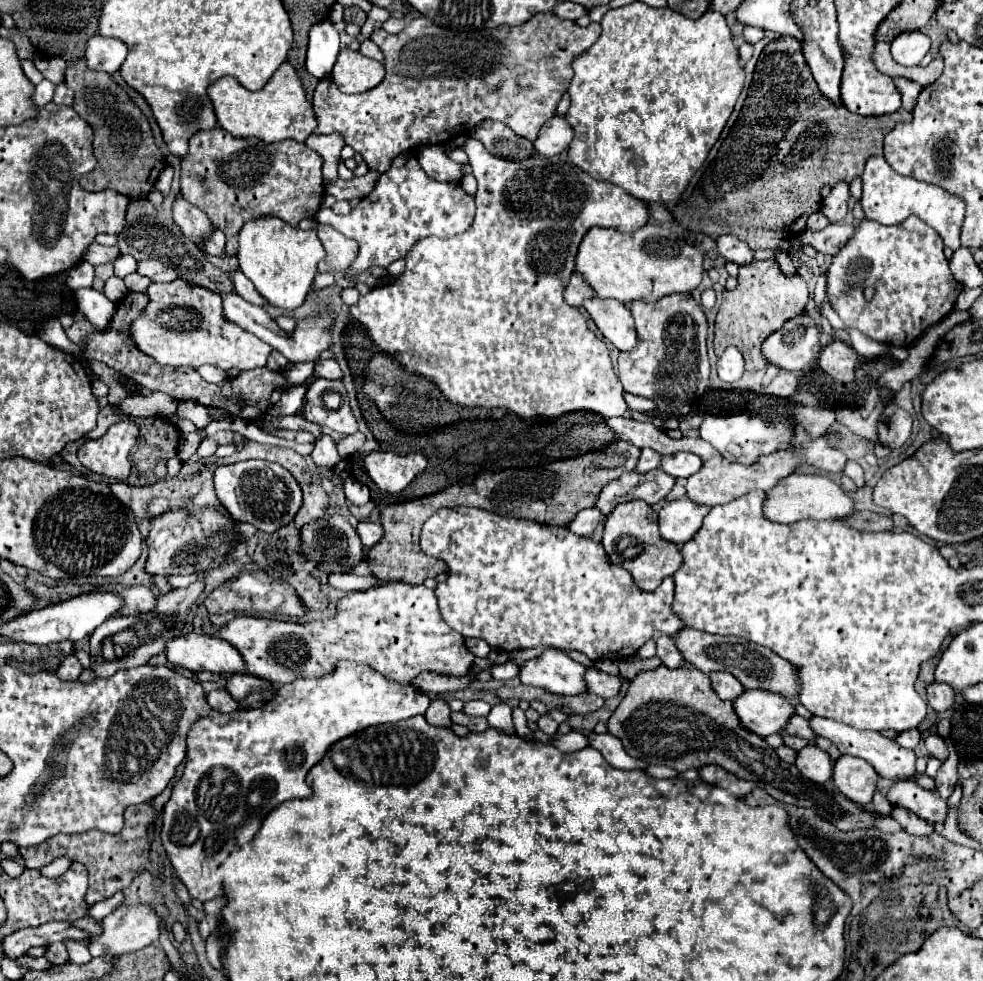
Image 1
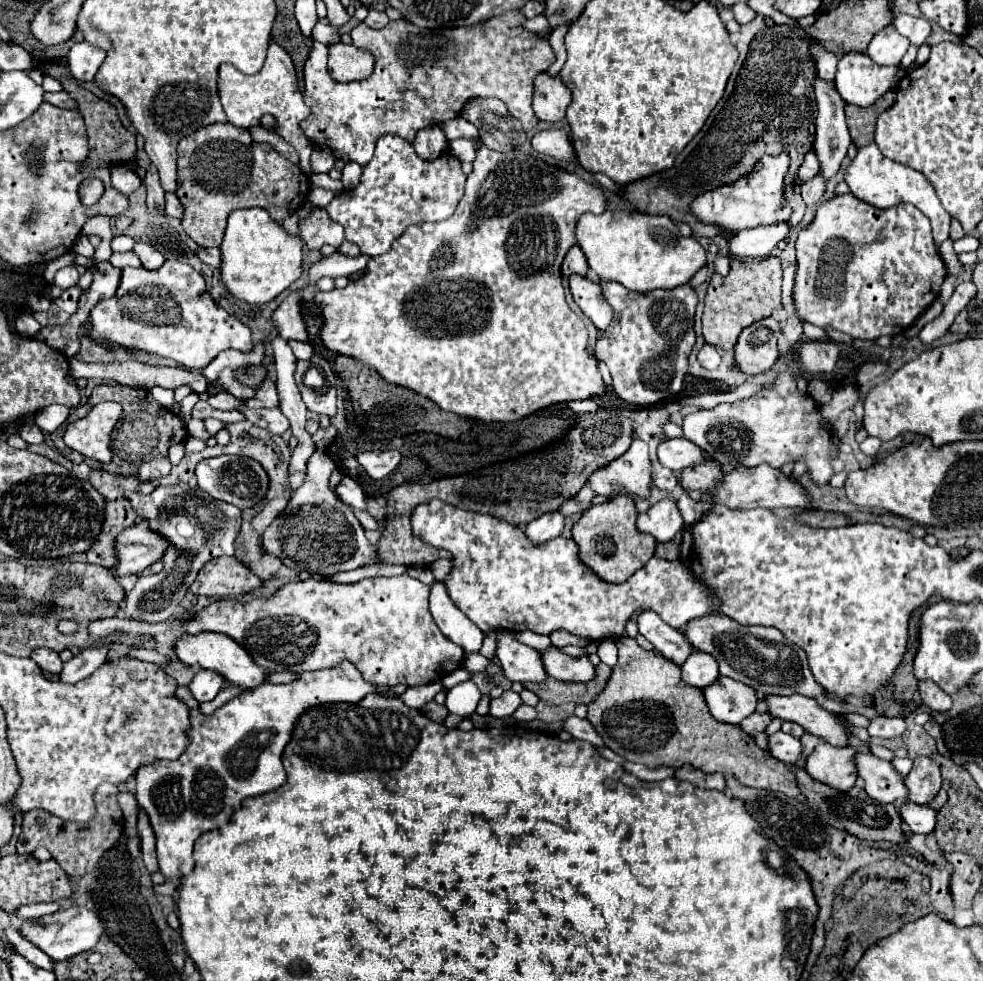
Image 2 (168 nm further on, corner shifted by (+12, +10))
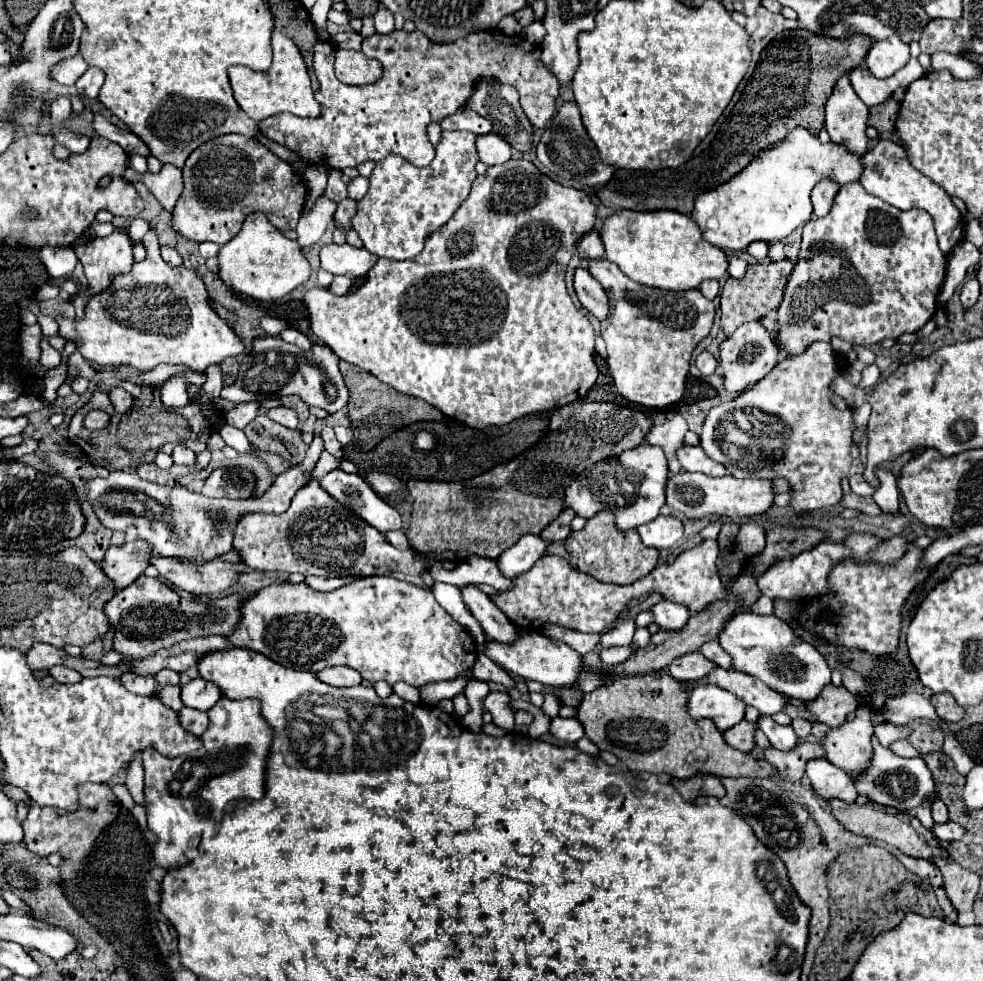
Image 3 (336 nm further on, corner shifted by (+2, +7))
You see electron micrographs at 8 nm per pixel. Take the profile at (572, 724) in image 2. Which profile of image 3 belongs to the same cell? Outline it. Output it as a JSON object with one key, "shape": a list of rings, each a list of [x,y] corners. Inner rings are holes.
{"shape":[[[560,716],[552,718],[548,732],[562,742],[578,742],[584,736],[582,724],[576,718],[560,718]]]}

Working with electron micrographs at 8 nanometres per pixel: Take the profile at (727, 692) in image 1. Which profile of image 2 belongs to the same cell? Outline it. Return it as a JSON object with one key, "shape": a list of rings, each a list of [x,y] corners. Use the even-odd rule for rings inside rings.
{"shape":[[[694,651],[682,663],[682,679],[688,685],[704,689],[704,687],[708,687],[708,683],[716,683],[718,677],[720,677],[720,671],[716,667],[716,659],[712,659],[712,655],[708,655],[708,653]]]}

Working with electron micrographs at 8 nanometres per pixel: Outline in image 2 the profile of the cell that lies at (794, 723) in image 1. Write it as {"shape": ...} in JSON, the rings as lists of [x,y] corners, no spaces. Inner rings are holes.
{"shape":[[[754,713],[754,715],[750,715],[748,719],[744,719],[744,723],[740,723],[740,727],[744,729],[746,735],[754,737],[754,735],[762,733],[762,731],[770,725],[772,719],[774,719],[774,717],[768,715],[768,713]]]}

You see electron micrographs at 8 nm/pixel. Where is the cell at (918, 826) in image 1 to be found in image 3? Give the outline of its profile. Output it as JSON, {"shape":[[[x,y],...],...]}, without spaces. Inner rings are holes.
{"shape":[[[946,822],[946,824],[936,824],[934,826],[934,834],[942,842],[954,842],[954,840],[962,838],[966,834],[966,830],[962,826],[958,826],[956,822]]]}

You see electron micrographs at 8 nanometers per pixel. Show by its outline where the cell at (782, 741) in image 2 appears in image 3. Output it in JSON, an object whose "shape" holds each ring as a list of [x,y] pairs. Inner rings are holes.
{"shape":[[[760,716],[758,718],[758,728],[768,736],[770,744],[778,750],[792,750],[798,742],[798,736],[794,734],[792,726],[782,726],[782,724],[776,724],[772,718],[768,716]]]}

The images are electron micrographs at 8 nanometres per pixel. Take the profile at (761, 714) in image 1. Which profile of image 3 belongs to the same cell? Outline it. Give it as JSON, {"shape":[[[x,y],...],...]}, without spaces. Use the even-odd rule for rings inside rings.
{"shape":[[[712,684],[698,686],[688,692],[688,714],[696,720],[712,720],[720,732],[744,720],[744,708],[746,704],[740,698]]]}

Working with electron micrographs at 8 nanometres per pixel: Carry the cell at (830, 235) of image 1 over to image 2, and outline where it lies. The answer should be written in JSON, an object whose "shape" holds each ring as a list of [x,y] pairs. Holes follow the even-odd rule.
{"shape":[[[786,221],[776,223],[772,227],[754,227],[754,229],[738,231],[728,239],[728,255],[742,257],[742,259],[768,257],[770,251],[776,247],[776,243],[786,239],[790,231],[792,231],[792,225]]]}

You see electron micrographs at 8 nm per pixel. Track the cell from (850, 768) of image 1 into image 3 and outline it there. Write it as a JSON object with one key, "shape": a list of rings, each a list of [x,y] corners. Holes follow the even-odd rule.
{"shape":[[[826,758],[810,760],[806,766],[806,776],[810,778],[812,790],[824,800],[838,798],[842,802],[852,804],[858,798],[858,792],[852,784],[852,776],[830,764]]]}

